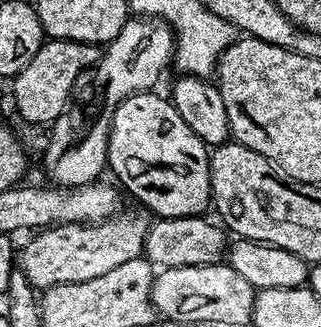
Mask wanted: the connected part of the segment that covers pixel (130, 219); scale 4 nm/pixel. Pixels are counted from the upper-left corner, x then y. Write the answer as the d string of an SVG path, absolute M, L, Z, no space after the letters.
M120 212L98 224L63 224L41 229L20 254L20 267L36 290L45 290L54 284L84 282L108 274L123 262L139 259L145 251L149 217Z

